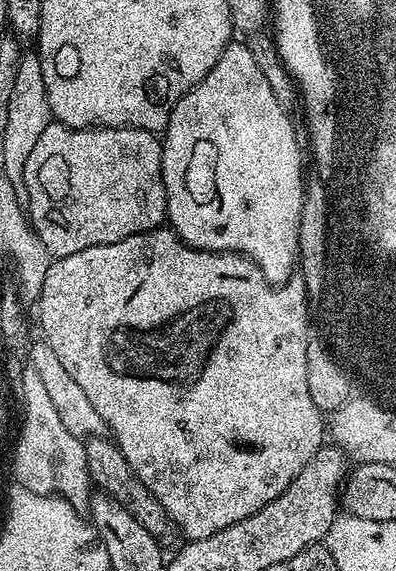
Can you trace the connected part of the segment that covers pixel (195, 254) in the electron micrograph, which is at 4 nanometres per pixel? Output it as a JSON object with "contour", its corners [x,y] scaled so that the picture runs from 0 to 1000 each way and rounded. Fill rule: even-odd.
{"contour":[[[409,398],[369,408],[321,412],[321,419],[301,419],[301,426],[260,426],[250,433],[220,433],[220,440],[189,440],[189,447],[141,452],[124,466],[119,489],[109,489],[98,522],[101,534],[101,588],[124,602],[129,615],[139,615],[139,622],[149,627],[149,636],[159,636],[169,657],[179,657],[179,664],[189,664],[189,671],[199,671],[199,678],[210,678],[210,687],[220,690],[230,713],[240,713],[240,720],[250,720],[250,734],[265,737],[268,753],[280,760],[283,771],[298,785],[311,790],[311,804],[321,804],[321,811],[331,818],[331,825],[341,825],[351,846],[361,846],[371,853],[371,860],[381,860],[381,867],[391,867],[391,874],[402,874],[412,895],[422,895],[429,914],[444,925],[447,919],[457,925],[460,942],[482,947],[523,944],[523,937],[543,937],[543,930],[563,930],[563,923],[583,923],[583,916],[604,916],[614,909],[624,909],[624,902],[644,902],[644,895],[654,895],[654,888],[674,888],[674,881],[684,881],[684,874],[705,869],[725,853],[725,846],[735,846],[735,839],[745,839],[745,832],[755,832],[755,825],[765,825],[765,818],[775,818],[775,804],[785,804],[785,797],[795,797],[795,790],[806,790],[823,771],[823,732],[811,716],[795,713],[795,699],[785,699],[785,685],[775,681],[775,604],[785,595],[785,585],[780,585],[785,543],[778,518],[770,515],[770,496],[758,483],[732,485],[715,499],[687,499],[664,482],[659,469],[631,450],[619,450],[609,443],[535,443],[520,436],[495,436],[475,429],[437,399]]]}

